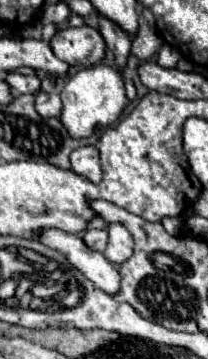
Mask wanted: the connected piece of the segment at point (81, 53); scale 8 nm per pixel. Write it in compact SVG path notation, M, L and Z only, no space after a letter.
M82 25L82 27L68 27L58 31L50 47L58 59L62 59L68 65L76 67L90 67L102 61L106 53L106 43L98 29Z

